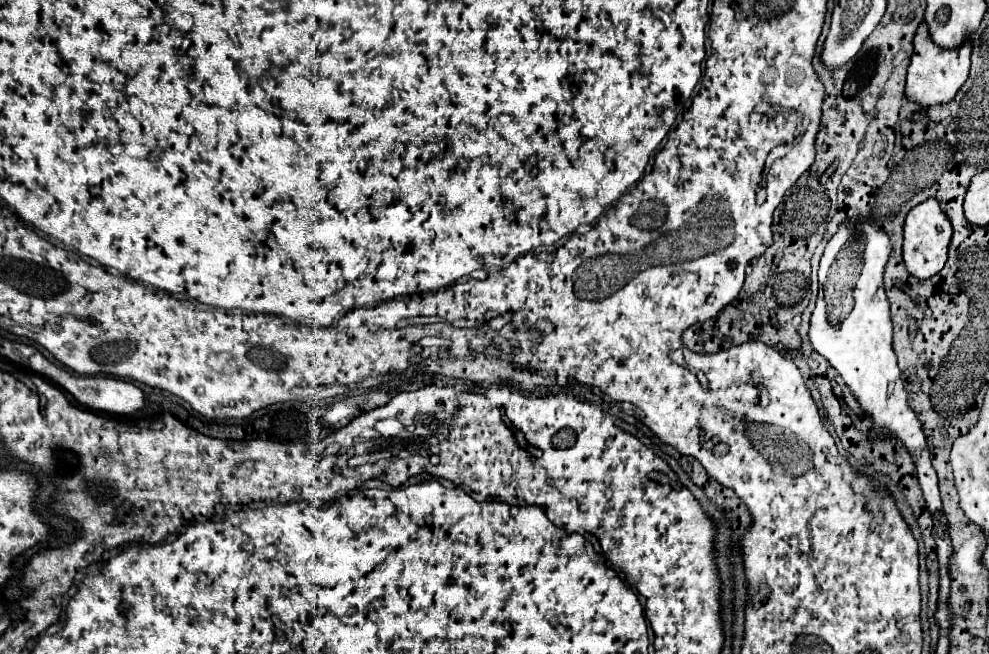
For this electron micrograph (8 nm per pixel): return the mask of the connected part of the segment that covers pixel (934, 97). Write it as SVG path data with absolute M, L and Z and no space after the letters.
M920 23L916 37L914 37L914 55L912 55L912 61L910 61L910 67L908 67L906 97L910 101L926 105L926 107L950 101L968 77L970 53L972 53L972 39L970 37L956 49L942 49L930 39L928 25Z

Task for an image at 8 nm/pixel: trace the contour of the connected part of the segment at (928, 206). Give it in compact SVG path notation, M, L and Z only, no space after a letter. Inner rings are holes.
M926 199L924 203L916 205L904 225L904 263L906 269L916 277L916 279L930 279L934 277L946 263L948 259L948 245L952 239L952 225L946 213L942 211L938 199Z

